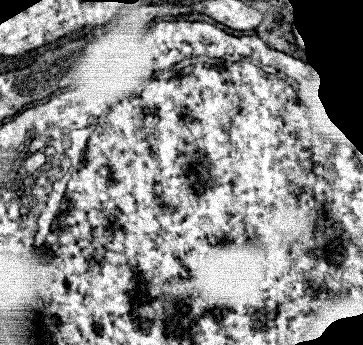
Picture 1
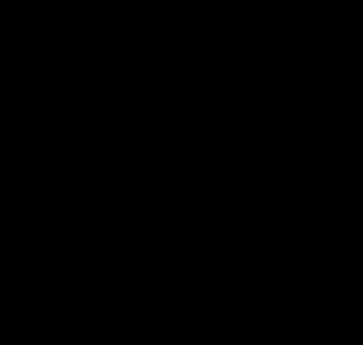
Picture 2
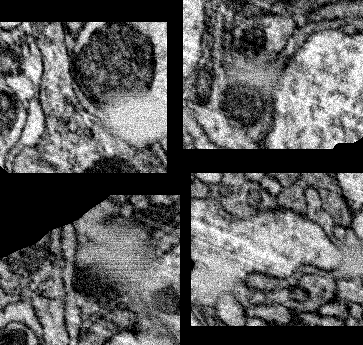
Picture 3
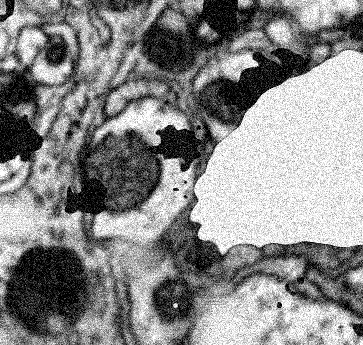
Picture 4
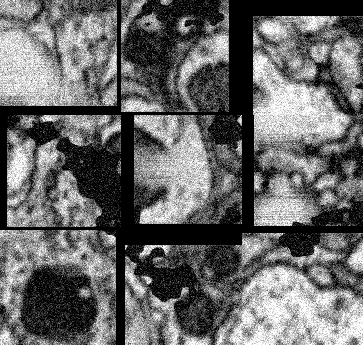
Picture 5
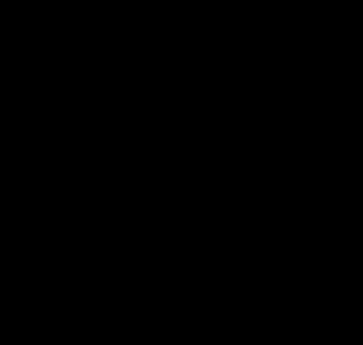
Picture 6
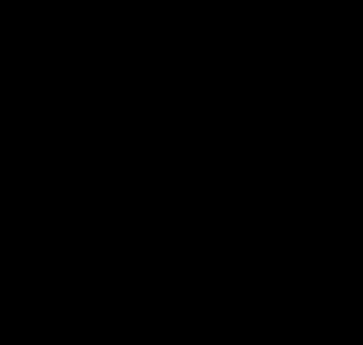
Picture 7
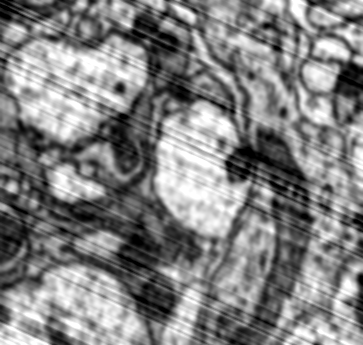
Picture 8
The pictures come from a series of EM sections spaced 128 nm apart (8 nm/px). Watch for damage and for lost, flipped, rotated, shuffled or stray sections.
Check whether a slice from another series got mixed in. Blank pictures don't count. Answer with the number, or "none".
1

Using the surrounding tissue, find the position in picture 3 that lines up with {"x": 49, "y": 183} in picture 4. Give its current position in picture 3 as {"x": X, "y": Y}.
{"x": 62, "y": 109}

